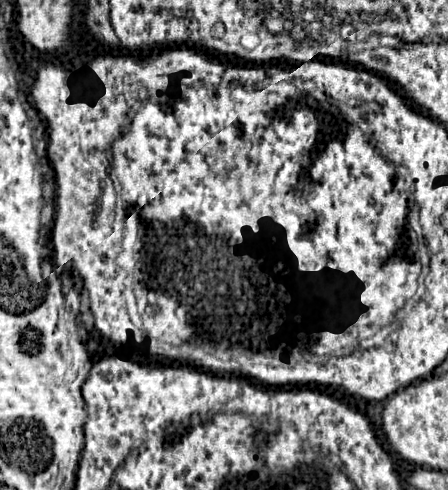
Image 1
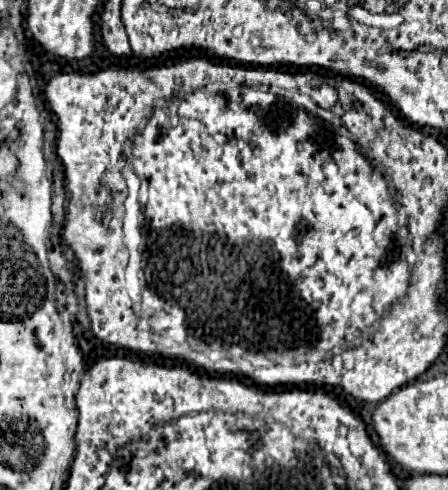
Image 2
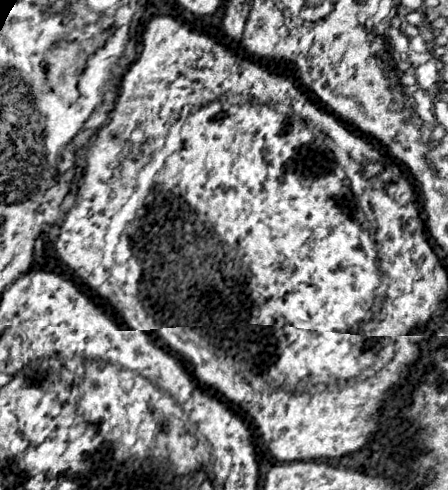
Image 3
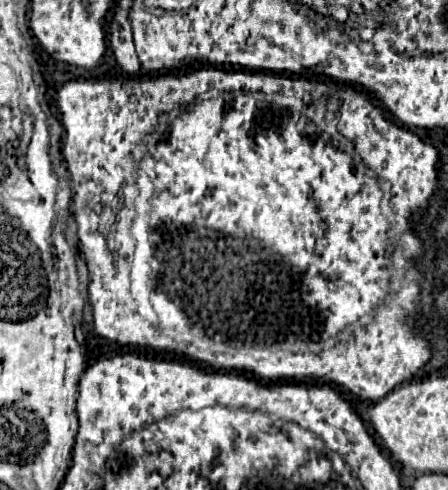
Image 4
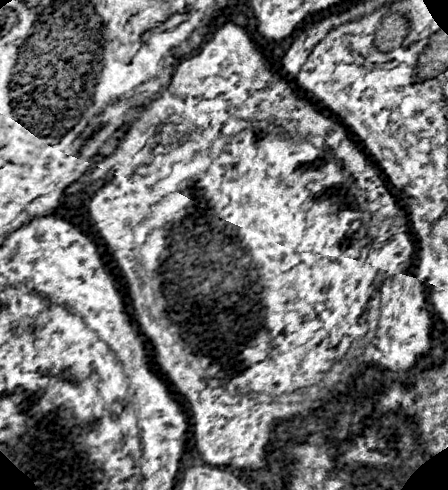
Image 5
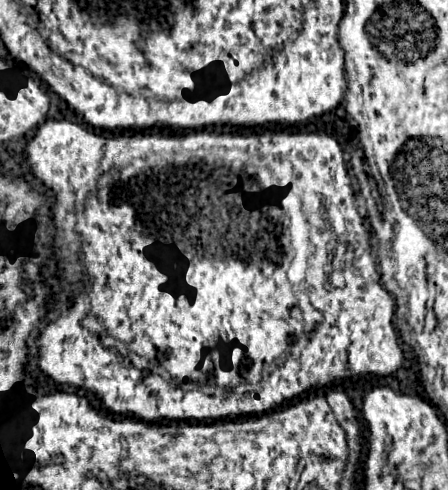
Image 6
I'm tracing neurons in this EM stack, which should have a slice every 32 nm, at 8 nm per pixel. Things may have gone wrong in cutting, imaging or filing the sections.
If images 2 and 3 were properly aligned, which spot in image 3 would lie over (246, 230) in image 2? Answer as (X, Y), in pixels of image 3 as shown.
(234, 239)

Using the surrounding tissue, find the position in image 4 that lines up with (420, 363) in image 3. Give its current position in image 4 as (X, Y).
(438, 248)

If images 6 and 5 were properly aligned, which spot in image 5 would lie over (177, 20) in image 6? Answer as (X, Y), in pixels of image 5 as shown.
(54, 406)

